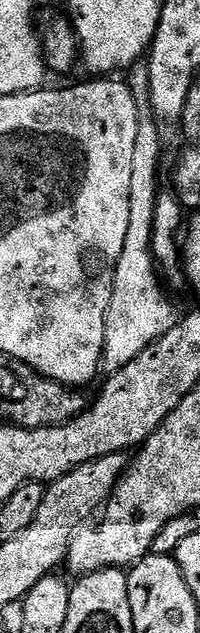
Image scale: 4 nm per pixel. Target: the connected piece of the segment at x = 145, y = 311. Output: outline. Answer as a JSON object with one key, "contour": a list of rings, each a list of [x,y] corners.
{"contour":[[[133,156],[133,174],[130,175],[130,222],[126,231],[126,240],[123,243],[122,255],[115,269],[115,281],[112,284],[111,303],[107,311],[106,331],[104,332],[104,360],[103,368],[110,373],[120,370],[132,362],[162,335],[172,330],[180,318],[180,311],[162,291],[158,277],[158,267],[152,254],[152,235],[156,200],[160,194],[158,187],[158,168],[162,165],[162,157]]]}

